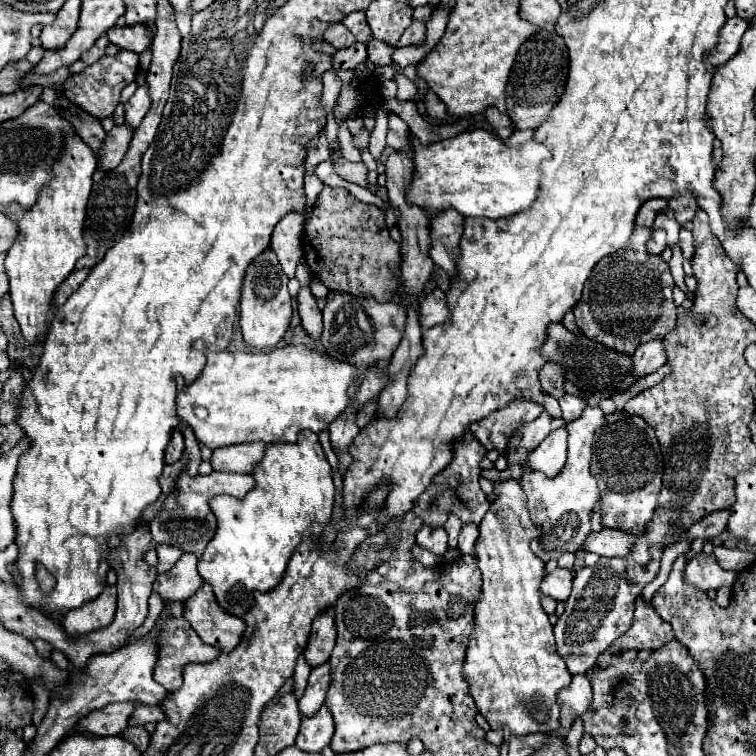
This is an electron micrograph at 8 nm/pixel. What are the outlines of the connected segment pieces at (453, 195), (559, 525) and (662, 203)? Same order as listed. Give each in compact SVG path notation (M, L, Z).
M473 130L473 132L461 132L455 138L447 138L429 146L423 146L421 142L413 144L415 148L415 170L413 180L405 192L405 198L409 204L415 204L419 208L425 208L429 216L439 214L441 210L455 208L465 218L507 218L513 216L525 208L529 208L537 194L539 194L539 164L545 160L545 146L529 140L521 144L519 148L507 148L499 138L495 138L487 130Z
M587 406L577 420L566 425L568 451L565 468L555 478L547 478L545 474L535 470L525 472L521 478L523 490L527 494L527 508L531 512L531 522L541 532L541 536L531 540L531 550L543 562L559 560L563 552L581 550L589 536L589 518L593 506L599 502L599 488L589 472L589 460L591 460L593 434L597 428L603 426L603 422L605 422L605 414L601 412L601 408Z
M649 200L649 202L645 202L643 208L641 208L639 214L637 214L637 220L635 220L637 226L647 226L647 228L651 228L657 212L663 210L665 206L667 206L667 200Z

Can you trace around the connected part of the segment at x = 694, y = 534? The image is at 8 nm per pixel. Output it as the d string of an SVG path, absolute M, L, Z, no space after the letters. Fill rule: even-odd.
M729 510L713 512L713 514L705 516L701 522L693 524L691 530L687 530L685 534L679 536L679 540L683 540L683 538L703 538L703 540L711 540L711 538L715 538L721 532L727 530L727 520L729 520Z

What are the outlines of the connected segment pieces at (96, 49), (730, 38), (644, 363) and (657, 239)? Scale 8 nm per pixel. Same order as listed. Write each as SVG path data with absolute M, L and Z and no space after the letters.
M101 36L101 38L93 44L93 48L81 56L81 60L83 60L85 64L89 64L89 66L95 64L95 62L105 54L105 46L107 46L107 44L109 44L109 40L107 40L105 36Z
M727 20L719 32L719 42L715 46L715 52L711 50L709 54L705 54L705 62L709 62L711 66L719 66L725 64L729 58L733 58L733 54L737 54L739 50L741 38L747 28L749 24L743 20Z
M661 340L645 342L645 344L637 346L637 350L633 354L633 376L643 378L643 376L659 370L663 364L665 364L665 354L663 354Z
M653 230L651 238L647 240L647 252L649 254L661 254L665 250L665 230Z

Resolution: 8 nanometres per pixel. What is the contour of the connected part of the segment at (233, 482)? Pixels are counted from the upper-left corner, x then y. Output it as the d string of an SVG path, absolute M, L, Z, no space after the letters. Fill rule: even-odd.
M211 472L207 476L197 474L195 478L191 478L189 474L181 474L175 480L175 490L177 490L177 502L179 508L177 510L161 510L157 512L151 522L151 536L155 544L169 544L175 548L181 548L183 552L191 552L201 556L205 546L209 544L209 540L215 534L215 516L209 510L209 498L217 496L217 494L229 494L235 498L243 498L249 488L253 488L253 476L251 474L229 474L229 472Z

